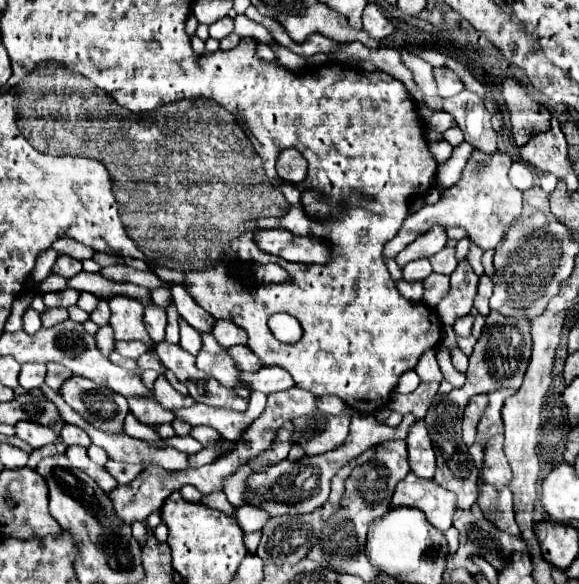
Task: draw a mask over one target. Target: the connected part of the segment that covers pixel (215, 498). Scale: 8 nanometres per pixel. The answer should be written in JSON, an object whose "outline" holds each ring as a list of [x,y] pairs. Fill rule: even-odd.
{"outline":[[[216,491],[216,493],[210,493],[210,495],[202,497],[200,503],[206,505],[206,507],[212,507],[212,509],[218,509],[218,511],[222,511],[226,515],[234,515],[236,513],[236,509],[228,503],[228,499],[226,499],[226,495],[222,491]]]}

